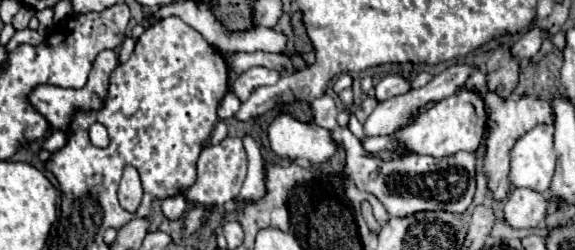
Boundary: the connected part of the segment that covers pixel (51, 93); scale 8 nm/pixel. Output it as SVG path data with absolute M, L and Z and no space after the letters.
M102 50L96 56L96 64L90 70L88 82L84 88L80 90L70 90L70 88L58 88L58 86L38 86L32 94L30 94L30 102L34 104L34 108L48 118L50 126L54 130L68 130L70 120L76 112L90 112L90 110L100 110L104 106L104 98L108 92L108 84L110 84L110 74L114 72L114 68L118 66L118 54L114 50Z

